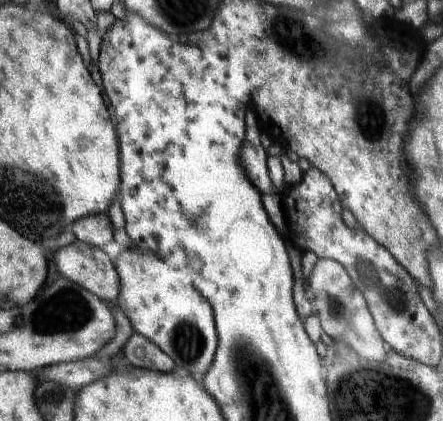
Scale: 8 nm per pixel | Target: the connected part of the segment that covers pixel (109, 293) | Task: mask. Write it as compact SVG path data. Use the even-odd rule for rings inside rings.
M76 240L58 248L54 260L62 277L92 291L104 302L116 304L120 294L120 278L115 265L102 248Z

